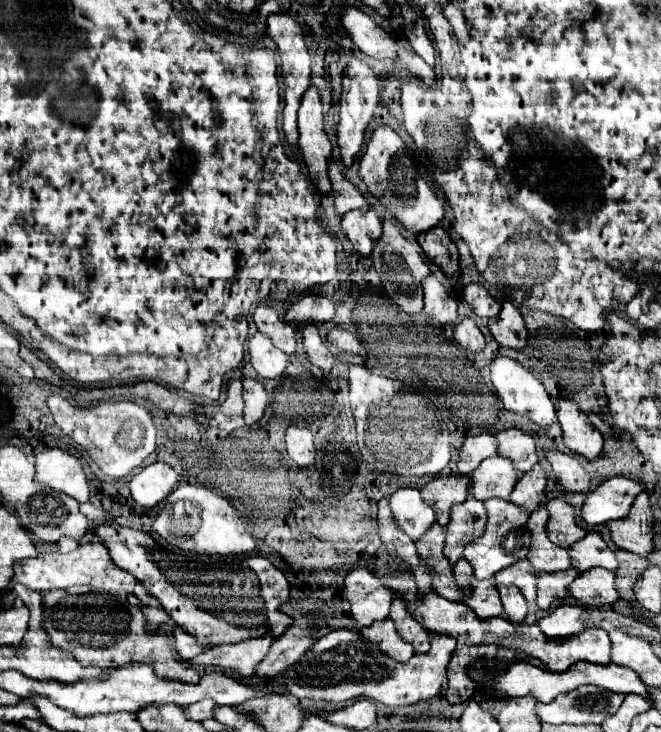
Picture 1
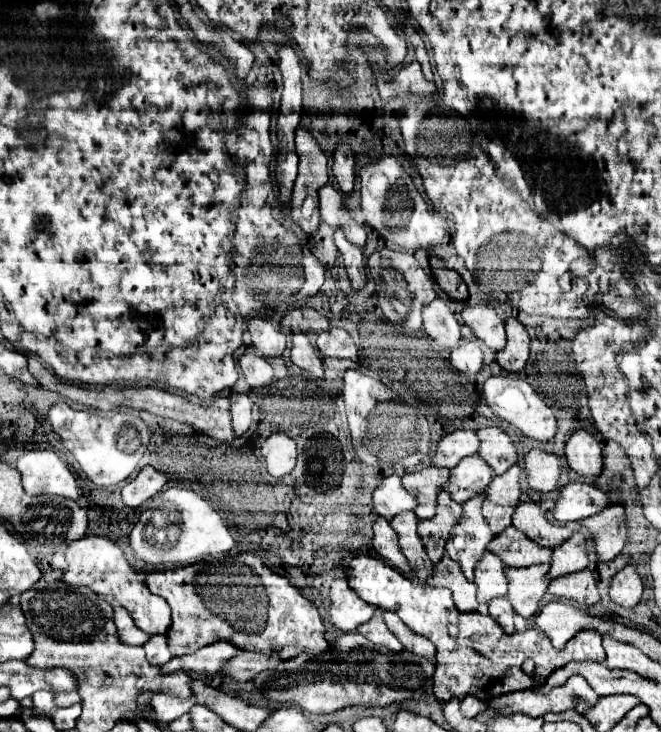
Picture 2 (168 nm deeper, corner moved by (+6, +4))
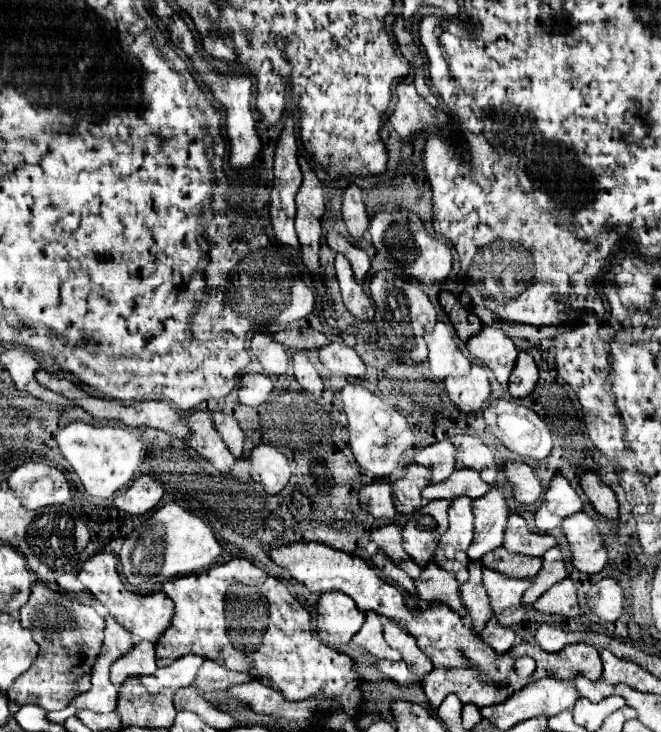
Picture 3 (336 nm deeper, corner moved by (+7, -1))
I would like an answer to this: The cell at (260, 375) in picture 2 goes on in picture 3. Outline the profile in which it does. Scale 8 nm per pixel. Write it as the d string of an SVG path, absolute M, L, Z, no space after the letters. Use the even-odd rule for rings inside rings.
M246 374L241 379L242 385L238 390L241 404L256 407L262 404L270 395L273 384L269 377L260 374Z

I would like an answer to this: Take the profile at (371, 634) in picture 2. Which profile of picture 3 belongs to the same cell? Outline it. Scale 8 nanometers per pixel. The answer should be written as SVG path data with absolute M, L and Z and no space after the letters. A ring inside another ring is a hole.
M368 612L366 614L366 622L360 628L360 632L354 634L352 642L362 646L364 650L368 650L376 658L400 660L400 652L386 644L384 636L382 636L382 620L380 620L380 616L376 612Z

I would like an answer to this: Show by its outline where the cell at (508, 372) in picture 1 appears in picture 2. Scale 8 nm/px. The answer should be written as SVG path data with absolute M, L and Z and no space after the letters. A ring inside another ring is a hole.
M501 373L497 377L489 377L485 381L483 395L485 395L485 403L491 407L491 411L497 417L515 425L525 437L529 437L533 441L541 441L541 443L547 443L555 437L557 423L555 423L553 411L543 403L543 399L535 393L535 389L529 383L525 383L521 377L511 375L511 373Z

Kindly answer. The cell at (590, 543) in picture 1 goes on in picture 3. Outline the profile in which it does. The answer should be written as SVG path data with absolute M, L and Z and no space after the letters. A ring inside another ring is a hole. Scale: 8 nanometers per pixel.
M558 546L548 550L542 558L544 558L544 564L542 564L540 572L536 574L536 584L532 584L528 588L528 594L524 594L524 606L532 606L542 592L546 592L556 582L562 582L568 578L564 554Z

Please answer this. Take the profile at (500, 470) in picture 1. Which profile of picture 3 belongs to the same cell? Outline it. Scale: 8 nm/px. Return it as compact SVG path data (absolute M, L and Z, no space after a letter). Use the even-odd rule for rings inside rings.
M458 468L456 472L452 472L448 480L424 488L424 504L438 498L444 498L444 500L454 500L460 496L480 498L488 490L490 490L490 484L486 484L476 470Z

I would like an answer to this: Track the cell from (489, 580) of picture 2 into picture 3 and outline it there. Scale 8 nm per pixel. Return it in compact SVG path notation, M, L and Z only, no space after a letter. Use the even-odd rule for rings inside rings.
M472 560L468 570L470 570L470 578L468 578L468 582L464 582L460 586L460 594L462 594L462 602L468 610L468 616L472 618L474 630L482 630L484 624L488 622L488 618L492 618L490 598L482 584L482 562Z

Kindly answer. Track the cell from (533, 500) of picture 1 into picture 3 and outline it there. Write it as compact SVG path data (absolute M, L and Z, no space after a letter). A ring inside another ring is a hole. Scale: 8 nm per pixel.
M490 488L488 494L476 498L472 502L474 510L474 542L468 548L468 556L472 560L480 560L482 554L500 548L504 542L504 528L510 516L504 490Z

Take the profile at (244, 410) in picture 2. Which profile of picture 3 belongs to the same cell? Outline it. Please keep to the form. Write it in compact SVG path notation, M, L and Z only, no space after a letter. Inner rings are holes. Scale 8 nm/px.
M212 412L214 422L216 422L216 430L220 430L220 436L224 438L224 442L228 444L230 452L240 458L242 450L244 450L244 430L240 428L238 420L234 416L228 416L224 412Z

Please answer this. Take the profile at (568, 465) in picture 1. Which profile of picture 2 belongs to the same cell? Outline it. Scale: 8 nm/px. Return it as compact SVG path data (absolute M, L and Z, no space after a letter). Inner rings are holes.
M531 449L525 455L525 471L527 481L533 491L555 491L557 479L561 475L561 467L557 463L557 457L539 449Z

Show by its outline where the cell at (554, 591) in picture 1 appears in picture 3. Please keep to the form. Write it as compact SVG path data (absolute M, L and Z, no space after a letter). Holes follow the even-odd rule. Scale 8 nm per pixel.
M484 568L484 586L490 594L492 612L502 626L518 626L524 622L522 596L532 582L532 578L510 578L502 572Z

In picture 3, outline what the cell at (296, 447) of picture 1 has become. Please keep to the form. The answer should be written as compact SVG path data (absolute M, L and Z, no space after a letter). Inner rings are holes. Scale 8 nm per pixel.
M260 444L250 454L250 474L268 494L278 494L290 480L288 458L272 444Z

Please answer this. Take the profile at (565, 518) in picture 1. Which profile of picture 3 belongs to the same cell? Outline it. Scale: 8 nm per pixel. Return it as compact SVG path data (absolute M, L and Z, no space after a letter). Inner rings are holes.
M510 514L508 526L506 526L506 536L504 536L504 548L526 554L526 556L542 556L548 548L556 546L558 540L550 534L536 534L532 532L524 518L518 514Z

